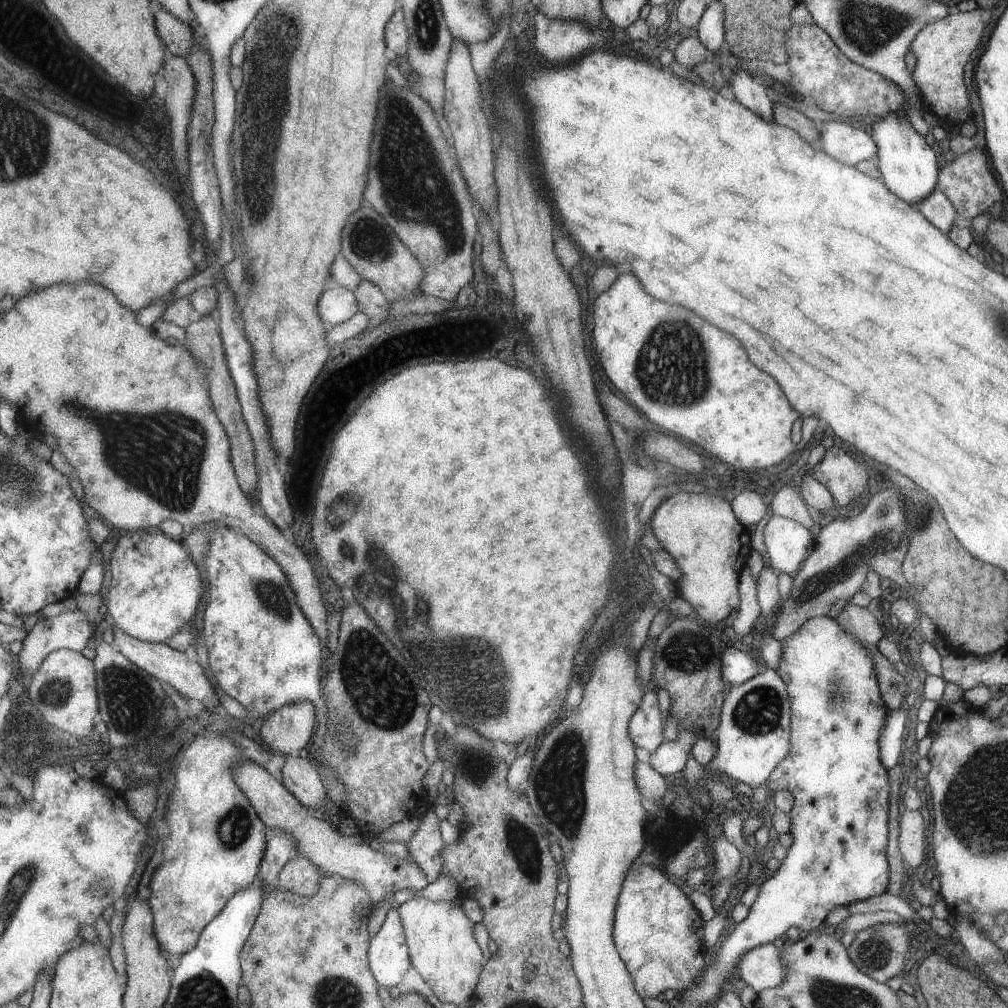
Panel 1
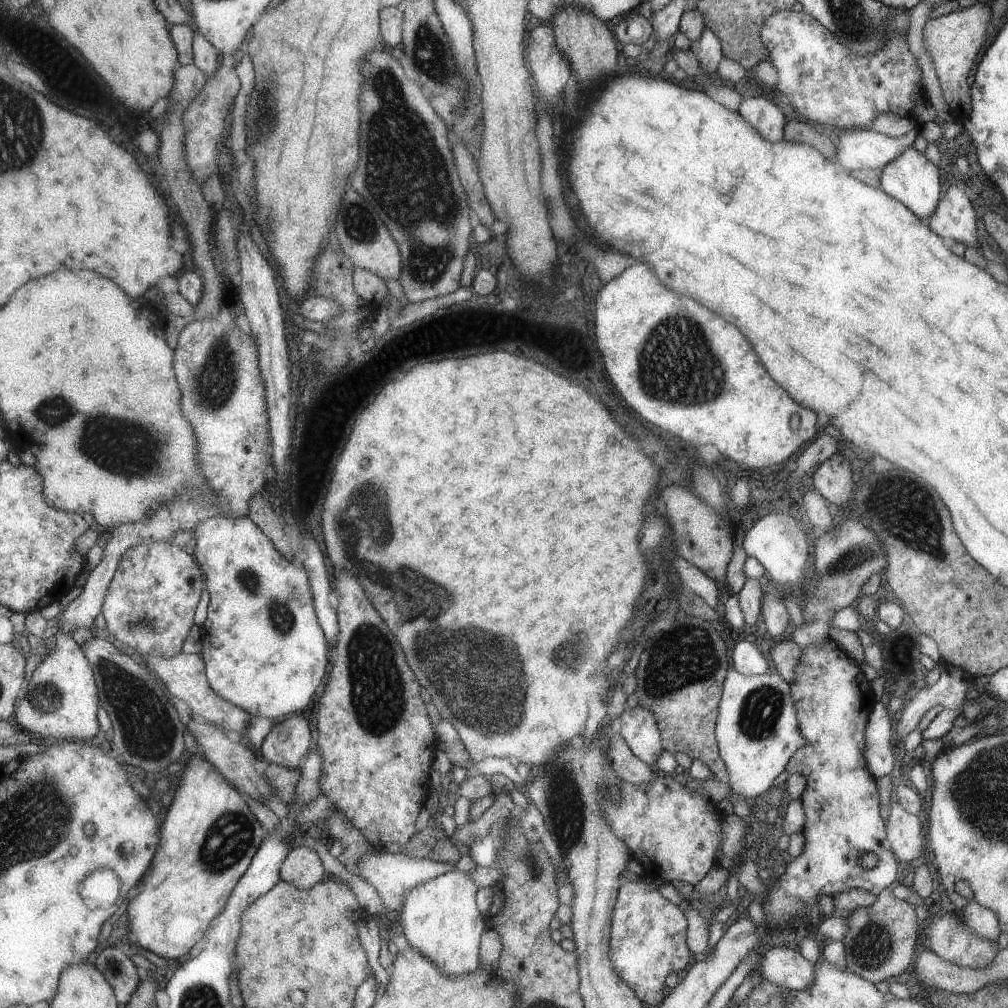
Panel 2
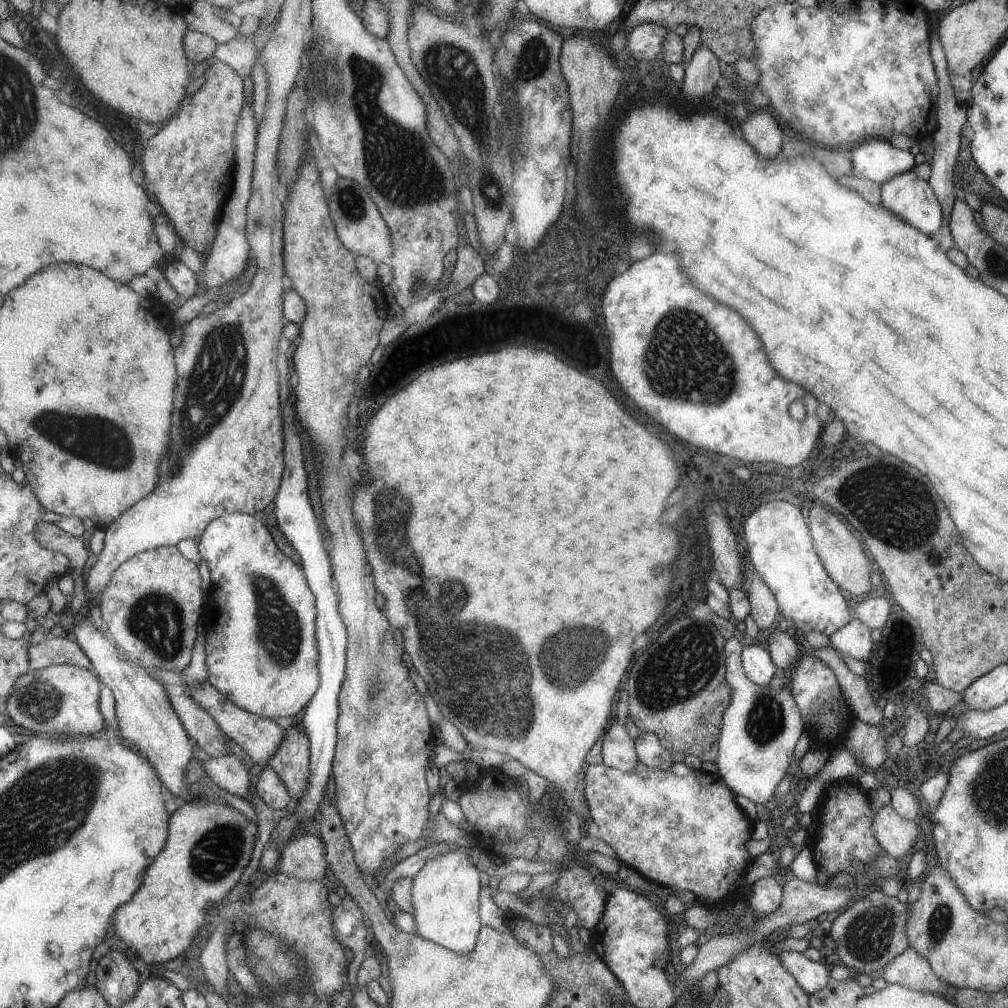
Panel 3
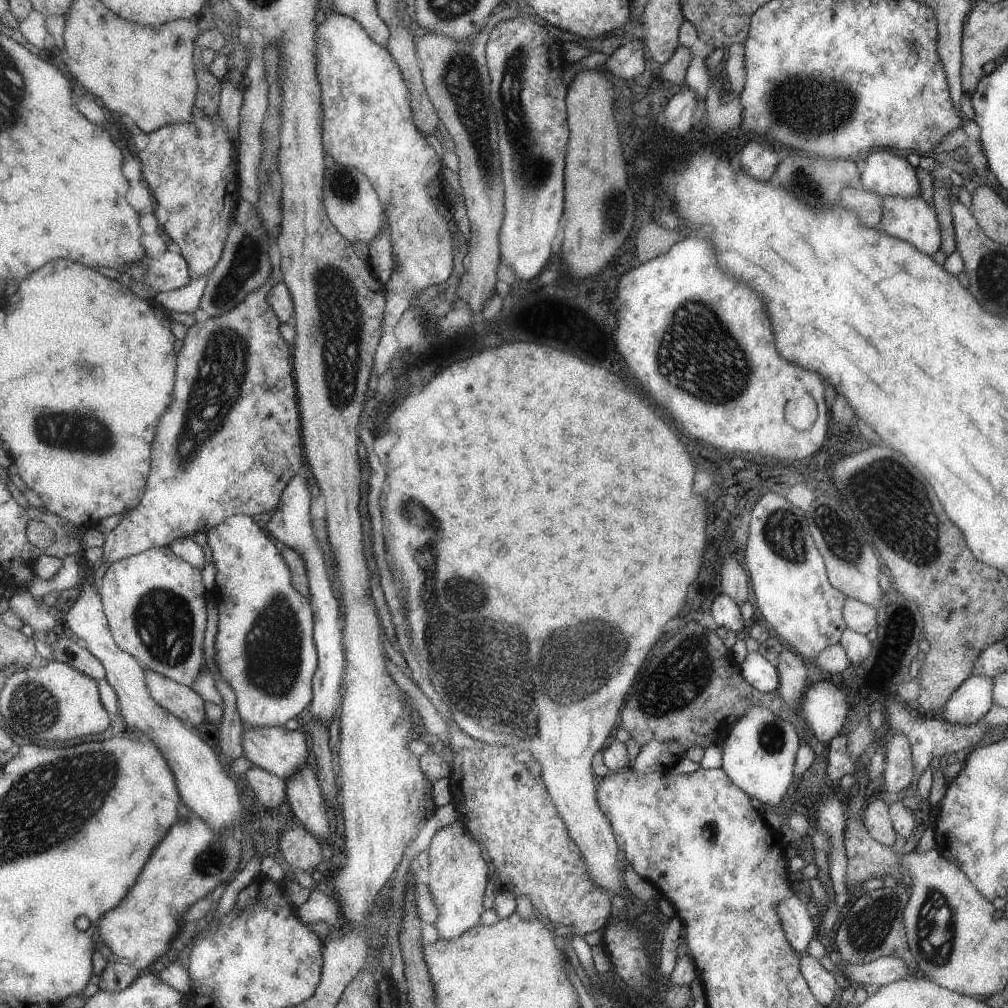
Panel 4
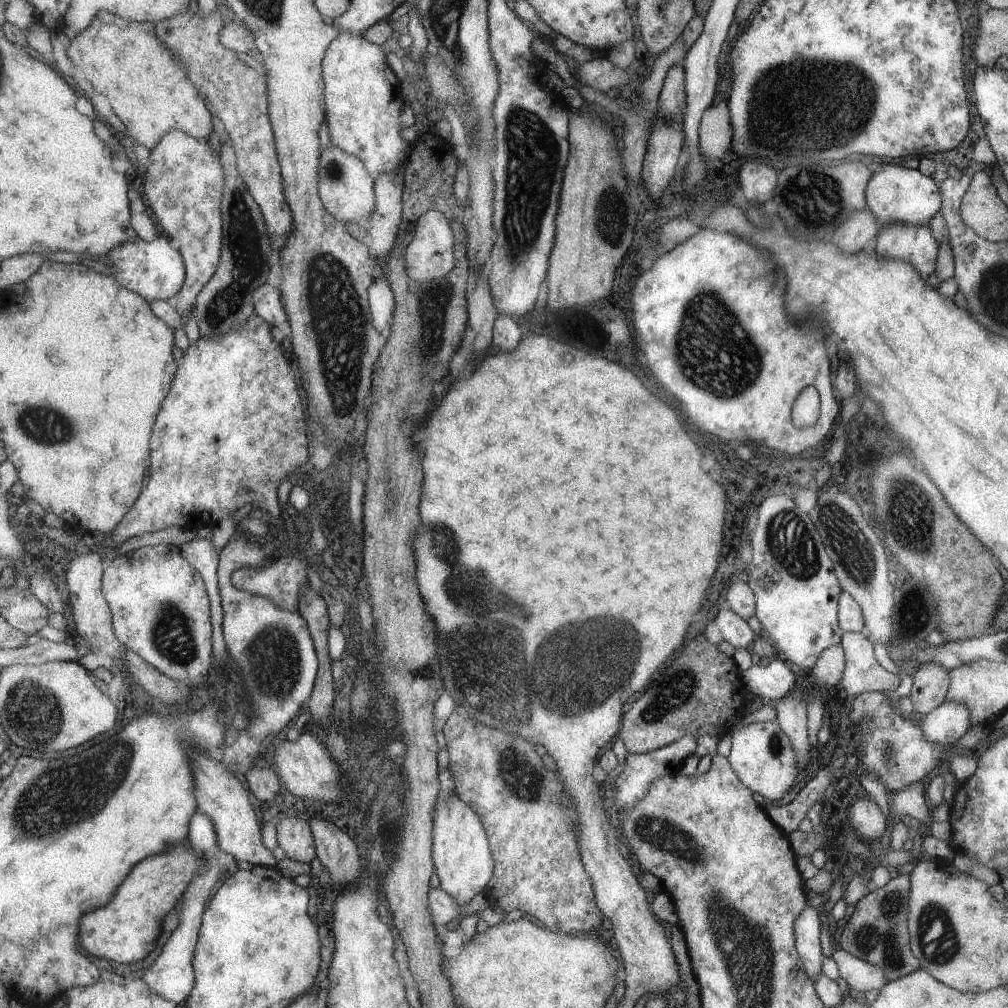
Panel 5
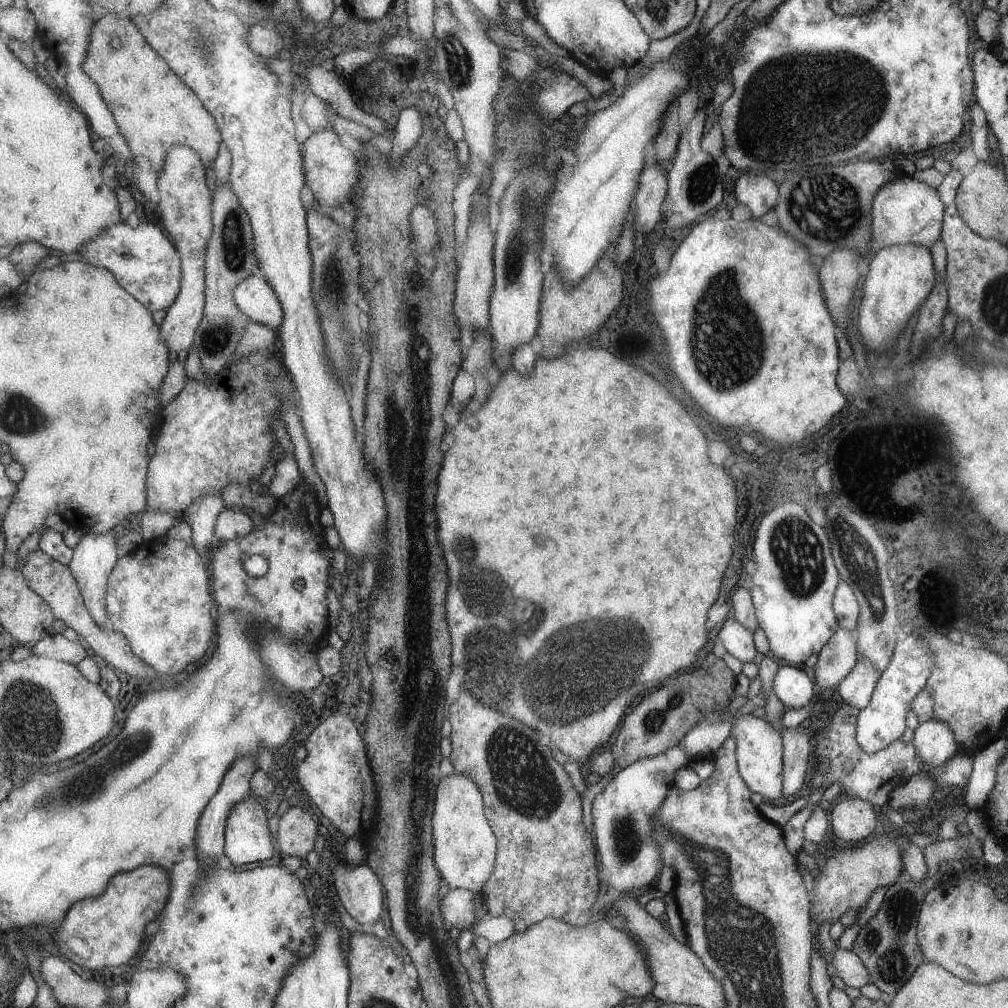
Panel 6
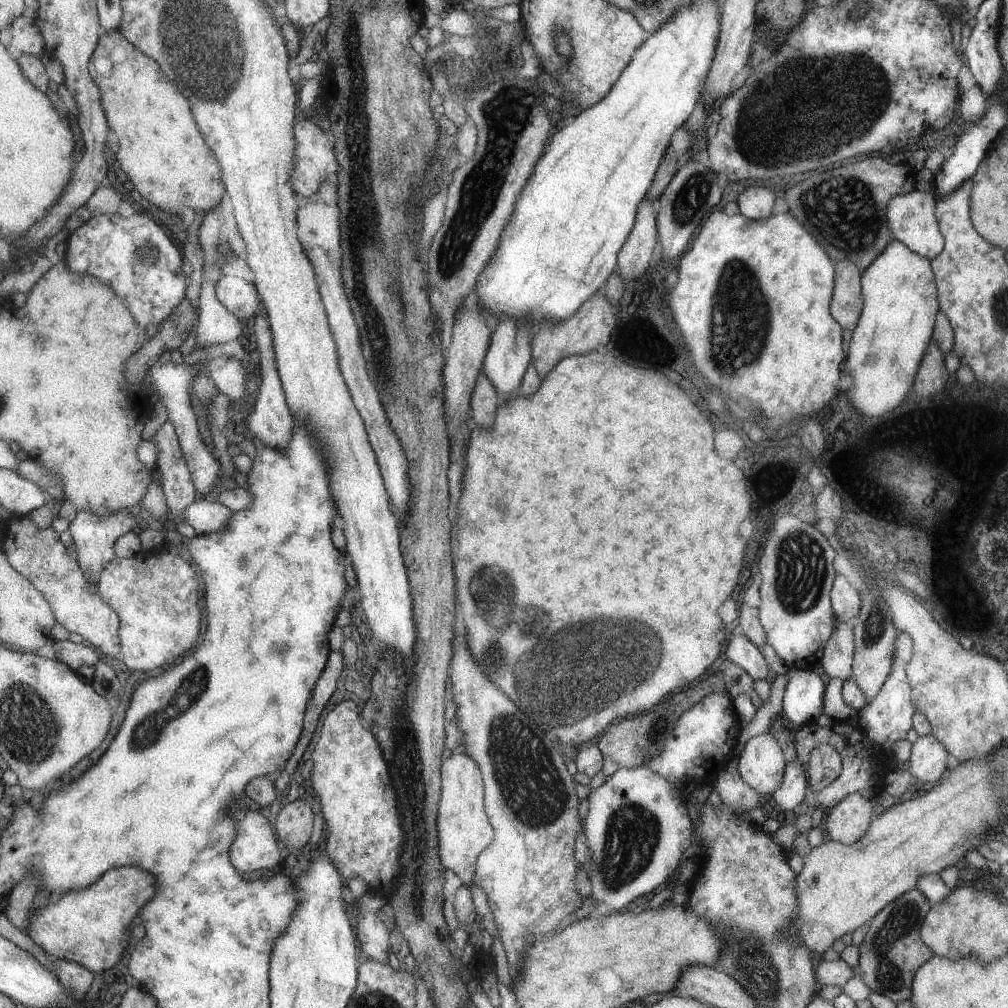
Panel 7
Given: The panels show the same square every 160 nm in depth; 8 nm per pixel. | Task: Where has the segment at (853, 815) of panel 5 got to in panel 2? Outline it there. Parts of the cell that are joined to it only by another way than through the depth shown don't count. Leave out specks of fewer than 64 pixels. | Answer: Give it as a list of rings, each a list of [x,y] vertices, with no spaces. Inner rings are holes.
[[[896,802],[890,805],[887,820],[887,836],[892,854],[901,862],[911,862],[921,854],[921,822],[917,816],[907,814]]]

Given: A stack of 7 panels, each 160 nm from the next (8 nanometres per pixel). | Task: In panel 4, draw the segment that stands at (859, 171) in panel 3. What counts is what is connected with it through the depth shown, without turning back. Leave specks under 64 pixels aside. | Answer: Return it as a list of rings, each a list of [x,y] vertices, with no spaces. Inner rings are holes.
[[[887,149],[871,150],[862,157],[864,168],[858,187],[878,194],[900,197],[920,196],[915,168],[907,159],[890,153]]]

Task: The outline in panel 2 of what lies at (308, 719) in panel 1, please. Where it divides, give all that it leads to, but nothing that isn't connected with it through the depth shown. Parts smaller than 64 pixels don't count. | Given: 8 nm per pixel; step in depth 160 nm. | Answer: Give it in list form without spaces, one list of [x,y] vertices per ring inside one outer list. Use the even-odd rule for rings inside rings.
[[[292,716],[274,724],[262,741],[261,752],[270,764],[281,764],[285,768],[298,768],[299,760],[311,749],[312,734],[309,720]]]

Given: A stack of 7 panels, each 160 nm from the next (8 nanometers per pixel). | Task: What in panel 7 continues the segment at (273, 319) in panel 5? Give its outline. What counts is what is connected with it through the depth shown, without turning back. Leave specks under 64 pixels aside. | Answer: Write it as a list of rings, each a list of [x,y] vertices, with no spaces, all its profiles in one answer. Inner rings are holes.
[[[223,276],[216,289],[221,302],[242,320],[255,319],[265,310],[256,284],[250,281],[237,276]]]

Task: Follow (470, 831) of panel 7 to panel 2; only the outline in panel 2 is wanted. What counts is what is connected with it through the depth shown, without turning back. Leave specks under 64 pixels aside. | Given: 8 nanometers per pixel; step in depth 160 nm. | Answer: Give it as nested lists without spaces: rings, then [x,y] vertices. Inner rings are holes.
[[[447,872],[429,877],[409,891],[400,911],[398,932],[405,936],[411,948],[425,956],[447,976],[473,972],[480,955],[480,937],[483,931],[483,916],[475,908],[475,884],[465,872]]]

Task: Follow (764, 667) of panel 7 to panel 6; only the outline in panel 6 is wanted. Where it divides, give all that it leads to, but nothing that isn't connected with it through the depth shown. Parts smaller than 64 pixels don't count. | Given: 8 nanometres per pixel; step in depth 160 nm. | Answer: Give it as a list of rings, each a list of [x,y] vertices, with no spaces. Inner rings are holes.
[[[730,614],[719,625],[717,636],[723,643],[723,648],[742,664],[758,660],[759,656],[753,647],[752,632],[741,626]]]

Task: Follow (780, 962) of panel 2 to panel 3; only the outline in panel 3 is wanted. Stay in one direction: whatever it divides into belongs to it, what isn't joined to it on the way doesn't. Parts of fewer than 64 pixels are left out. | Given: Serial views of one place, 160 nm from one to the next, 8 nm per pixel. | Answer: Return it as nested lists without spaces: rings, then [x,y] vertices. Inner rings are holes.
[[[781,952],[779,964],[795,978],[795,982],[811,995],[821,990],[829,980],[829,970],[823,963],[811,962],[799,952]]]

